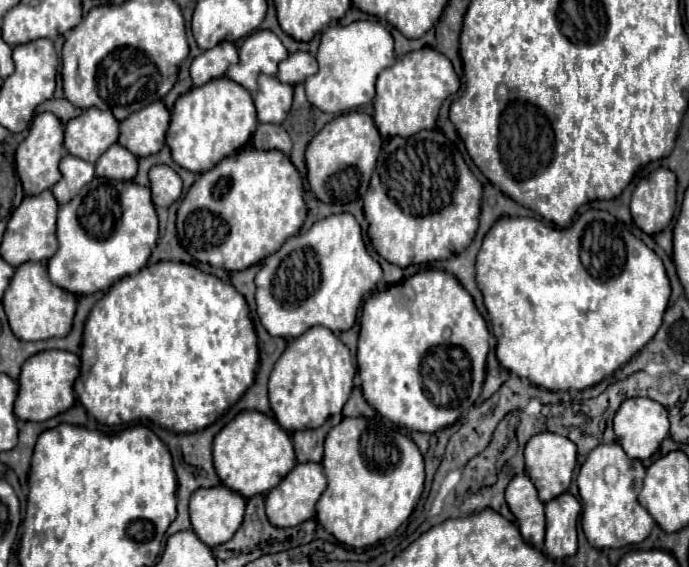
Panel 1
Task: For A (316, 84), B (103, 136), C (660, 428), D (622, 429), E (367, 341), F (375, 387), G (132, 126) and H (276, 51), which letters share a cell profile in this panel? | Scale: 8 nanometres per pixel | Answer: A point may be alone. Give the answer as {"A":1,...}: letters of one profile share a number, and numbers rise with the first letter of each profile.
{"A":1,"B":2,"C":3,"D":3,"E":4,"F":4,"G":5,"H":6}

